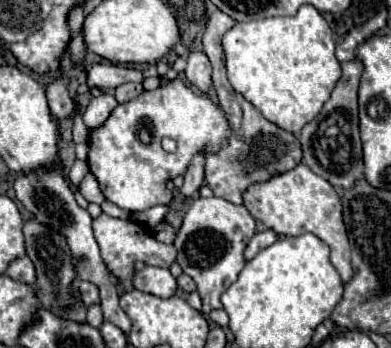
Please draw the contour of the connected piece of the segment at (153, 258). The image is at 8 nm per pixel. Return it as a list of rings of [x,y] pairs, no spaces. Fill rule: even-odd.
[[[100,214],[92,222],[92,230],[94,230],[94,238],[96,238],[98,246],[100,246],[104,264],[120,280],[120,284],[122,284],[122,288],[126,292],[132,290],[134,262],[144,262],[144,264],[150,264],[150,266],[170,268],[170,264],[176,260],[176,248],[172,244],[162,244],[162,242],[154,240],[150,228],[146,228],[144,224],[138,224],[138,222],[132,222],[132,220],[112,218],[108,214]]]

